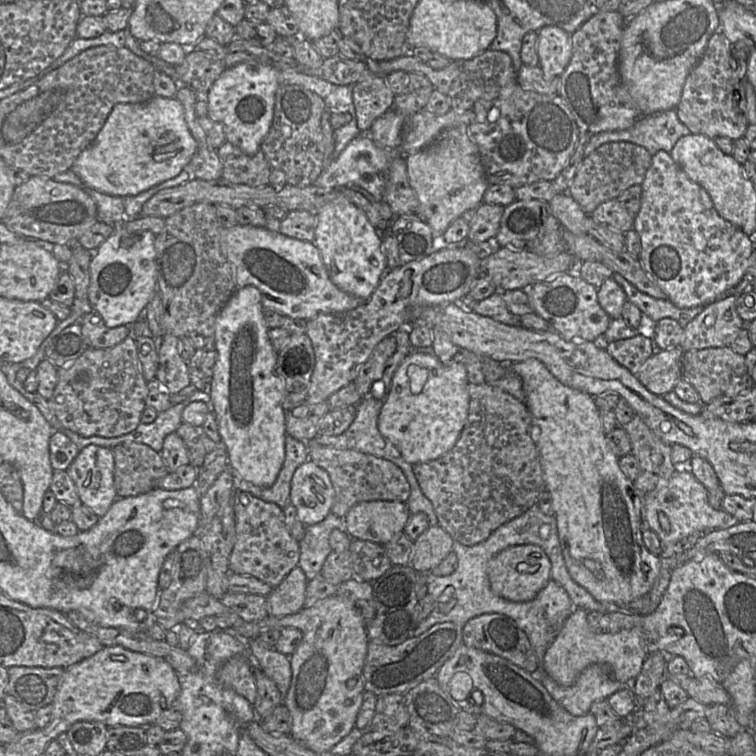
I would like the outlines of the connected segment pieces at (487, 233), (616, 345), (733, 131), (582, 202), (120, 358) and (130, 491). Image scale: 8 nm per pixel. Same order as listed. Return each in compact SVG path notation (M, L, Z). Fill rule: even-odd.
M481 203L475 208L475 217L470 223L468 240L483 243L496 239L505 207L498 204Z
M638 334L632 338L609 342L605 349L618 363L637 374L655 353L656 345L652 338Z
M718 30L709 38L705 51L686 79L680 102L675 108L680 121L687 126L691 133L706 135L712 139L727 137L737 140L744 137L749 126L743 87L743 79L746 79L747 63L748 61L744 60L744 56L739 63L736 61L731 52L731 44L721 30Z
M629 141L609 142L585 157L570 183L568 193L581 208L591 214L601 203L617 199L633 185L641 185L651 166L653 156L643 146Z
M127 336L121 343L103 349L88 348L73 362L58 368L58 382L50 399L62 426L83 437L115 438L134 431L146 407L147 382L141 373L136 338Z
M121 443L113 449L114 485L118 498L126 498L147 493L158 488L160 481L169 473L160 453L142 443Z

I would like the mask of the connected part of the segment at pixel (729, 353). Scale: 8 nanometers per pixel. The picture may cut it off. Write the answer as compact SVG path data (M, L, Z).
M730 346L684 351L682 372L699 393L703 404L718 397L735 396L754 386L745 364L745 355L736 353Z

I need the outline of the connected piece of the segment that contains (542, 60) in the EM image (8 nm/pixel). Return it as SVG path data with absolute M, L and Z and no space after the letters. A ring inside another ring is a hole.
M545 26L538 31L538 66L545 79L560 77L568 66L572 56L570 34L556 26Z

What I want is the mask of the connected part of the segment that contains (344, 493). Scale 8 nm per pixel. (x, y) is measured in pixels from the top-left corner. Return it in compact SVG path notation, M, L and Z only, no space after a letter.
M311 442L308 448L308 458L328 473L335 490L335 502L331 511L340 518L344 518L349 509L360 502L384 500L406 503L410 496L410 486L404 472L388 460L352 449L341 450L315 442Z

